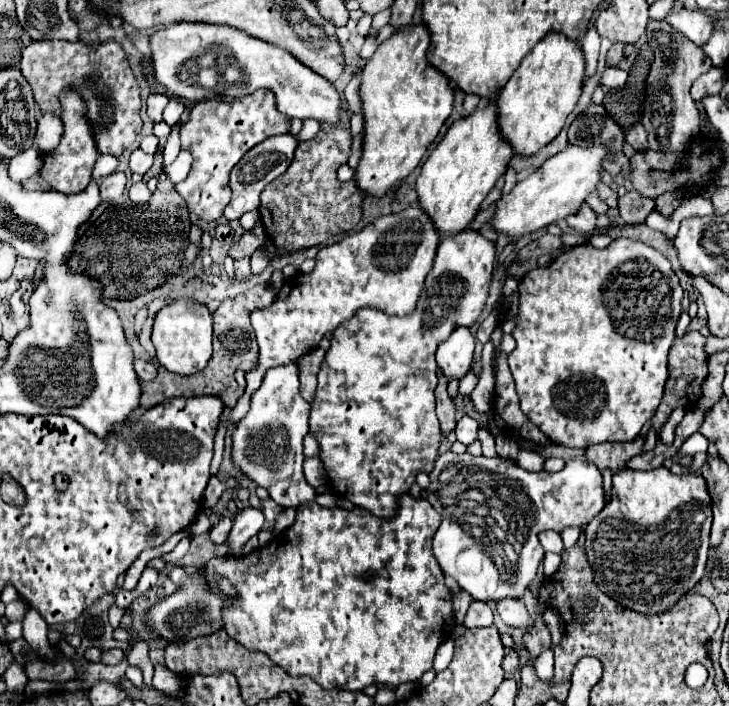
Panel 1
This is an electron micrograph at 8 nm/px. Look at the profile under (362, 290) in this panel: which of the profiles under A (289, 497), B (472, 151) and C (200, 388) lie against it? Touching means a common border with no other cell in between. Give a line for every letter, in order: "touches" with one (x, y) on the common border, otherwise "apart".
A: touches (260, 384)
B: touches (430, 220)
C: touches (254, 332)

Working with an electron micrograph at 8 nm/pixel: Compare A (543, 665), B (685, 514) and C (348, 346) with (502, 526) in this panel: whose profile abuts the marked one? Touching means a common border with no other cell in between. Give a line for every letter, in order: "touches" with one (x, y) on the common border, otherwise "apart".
A: apart
B: touches (594, 516)
C: touches (435, 463)

